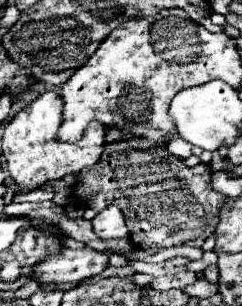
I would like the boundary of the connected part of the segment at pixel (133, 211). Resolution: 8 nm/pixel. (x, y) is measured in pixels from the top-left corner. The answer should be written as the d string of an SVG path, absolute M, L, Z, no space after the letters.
M136 139L108 143L102 161L76 175L76 203L94 211L102 211L108 205L120 207L132 243L150 255L178 245L202 247L214 233L220 207L226 201L210 185L210 167L196 165L188 169L178 157L162 157L162 147L140 149L138 145L140 141Z

